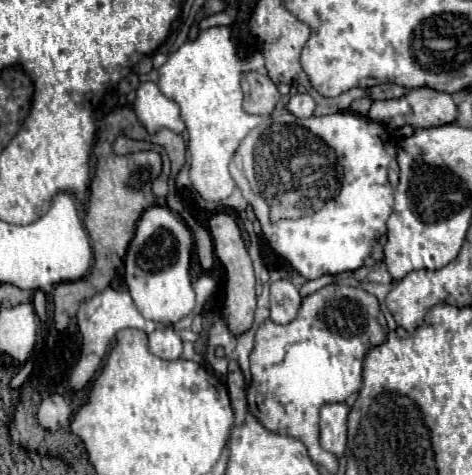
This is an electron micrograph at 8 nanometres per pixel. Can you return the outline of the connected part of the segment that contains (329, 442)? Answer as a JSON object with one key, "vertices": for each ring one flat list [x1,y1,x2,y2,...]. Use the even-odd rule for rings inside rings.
{"vertices":[[327,404,321,408,319,442,335,456,343,456,347,446,347,414,349,408,345,404]]}

